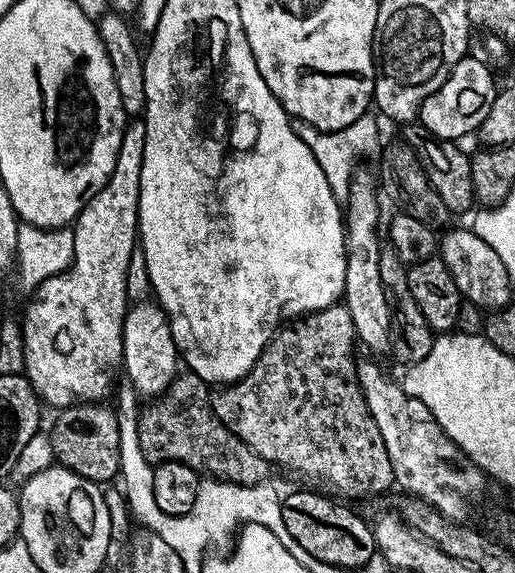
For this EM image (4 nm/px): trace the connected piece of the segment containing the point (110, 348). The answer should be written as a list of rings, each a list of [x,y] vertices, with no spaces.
[[[134,121],[127,122],[126,132],[120,141],[118,148],[118,156],[116,157],[116,169],[112,169],[112,177],[108,177],[108,185],[104,185],[104,189],[100,189],[100,193],[96,193],[96,197],[92,197],[84,205],[84,209],[76,222],[73,224],[74,232],[74,260],[71,261],[70,267],[66,271],[60,272],[58,275],[48,277],[44,282],[39,284],[29,296],[30,304],[26,307],[26,316],[22,319],[22,351],[26,354],[26,368],[24,374],[29,379],[34,391],[38,394],[39,400],[43,404],[46,403],[53,409],[61,409],[64,407],[75,407],[78,403],[96,403],[105,400],[105,395],[111,394],[112,388],[116,383],[116,374],[114,370],[120,367],[122,360],[122,326],[125,323],[125,317],[128,310],[128,298],[126,296],[125,279],[128,273],[129,257],[136,246],[138,237],[138,198],[140,197],[140,169],[142,168],[142,158],[144,157],[144,141],[146,140],[146,124],[145,122]]]

